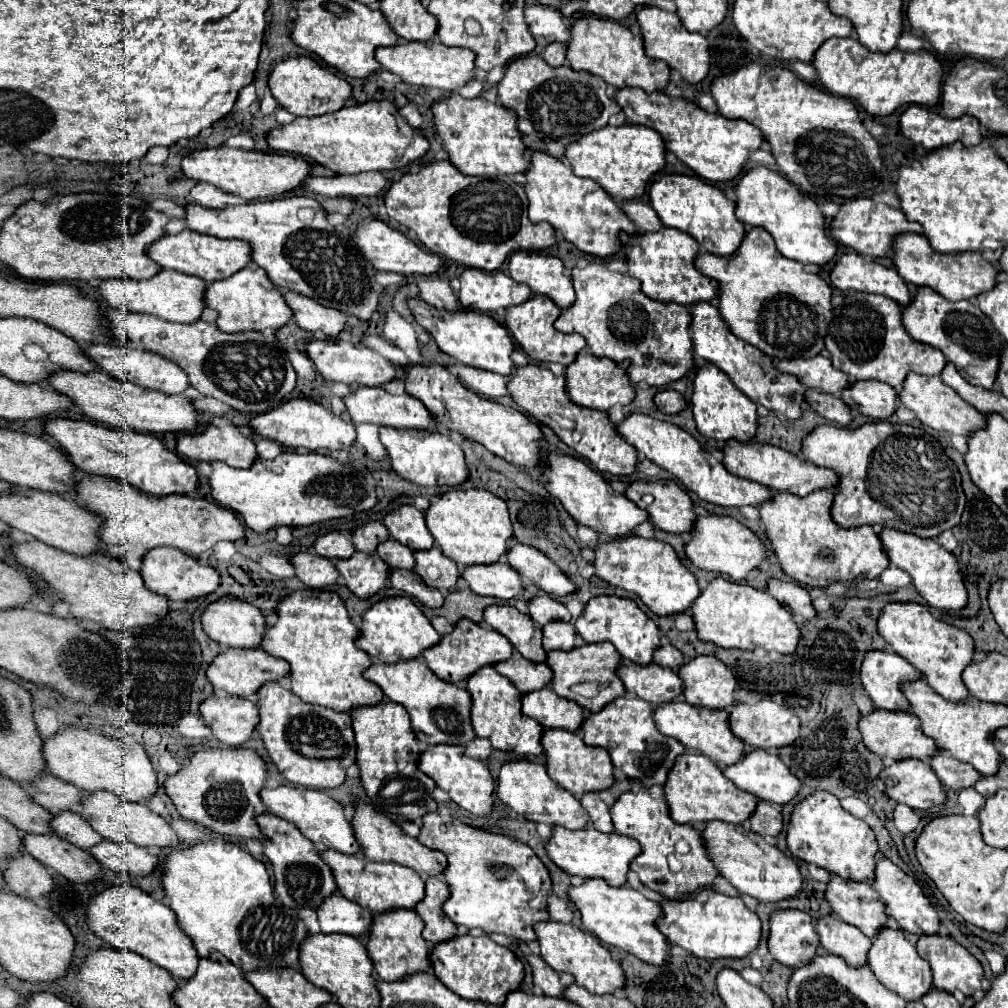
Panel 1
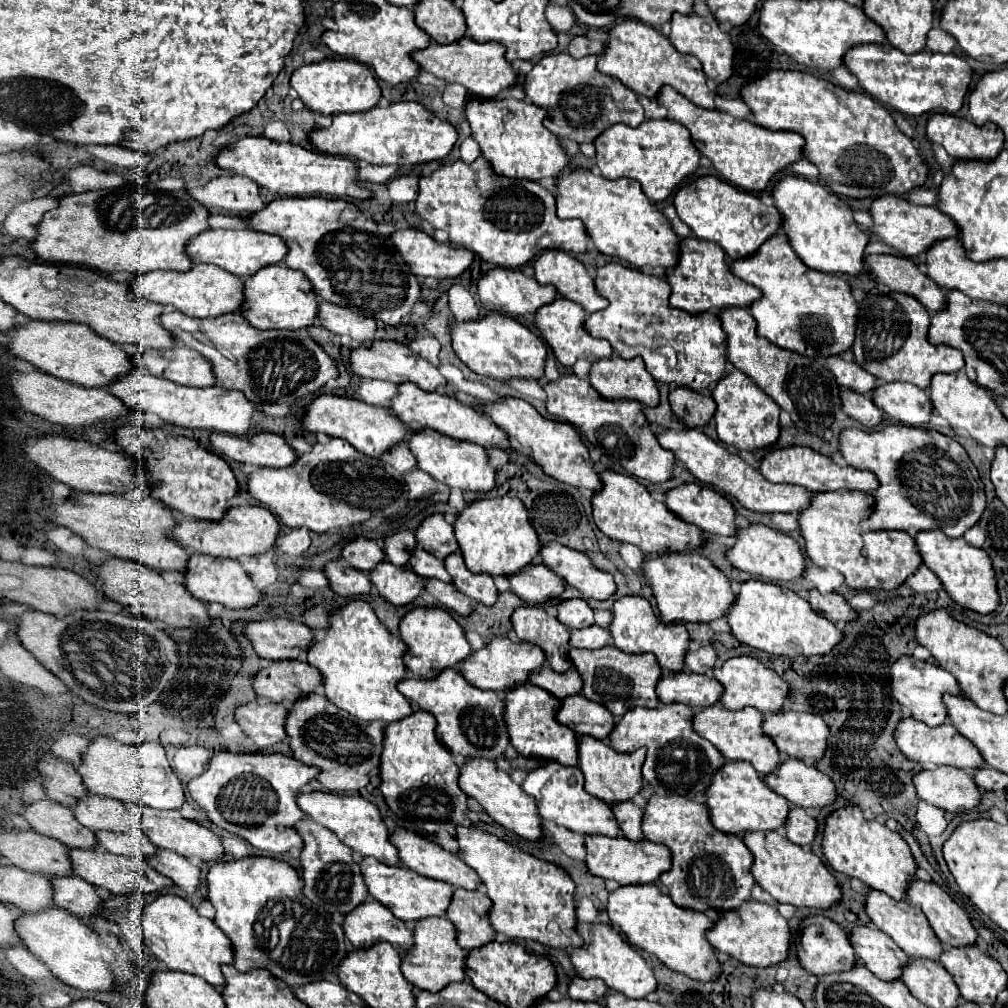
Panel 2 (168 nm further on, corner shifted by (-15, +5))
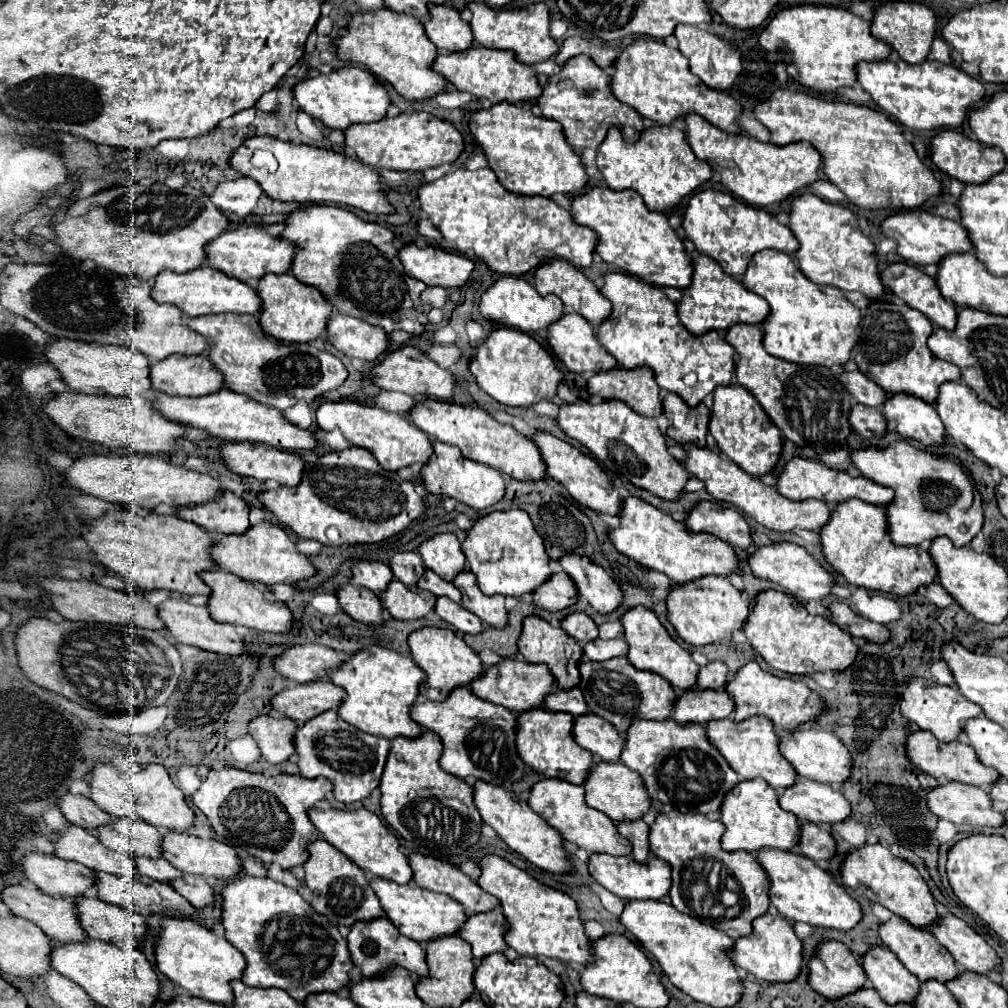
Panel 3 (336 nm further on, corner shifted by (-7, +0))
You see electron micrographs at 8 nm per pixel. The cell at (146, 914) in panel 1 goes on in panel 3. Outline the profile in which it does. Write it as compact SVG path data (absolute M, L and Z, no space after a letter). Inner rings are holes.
M163 918L163 932L155 948L159 970L183 990L191 992L191 996L225 1004L233 1004L231 980L243 978L245 960L243 954L231 946L225 938L215 936L211 930L201 926L191 918Z

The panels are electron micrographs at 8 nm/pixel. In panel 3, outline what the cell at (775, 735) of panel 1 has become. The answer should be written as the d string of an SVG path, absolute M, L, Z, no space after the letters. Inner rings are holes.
M795 730L789 736L781 736L781 754L793 764L799 776L821 784L843 784L851 776L851 754L847 746L831 732L825 730Z

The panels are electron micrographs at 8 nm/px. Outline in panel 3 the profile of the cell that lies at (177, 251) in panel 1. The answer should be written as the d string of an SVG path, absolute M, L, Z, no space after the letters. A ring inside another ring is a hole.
M239 226L235 230L223 232L207 246L207 264L255 288L257 282L269 272L273 274L289 272L295 254L297 254L297 246L293 242L285 238L275 238L259 226Z

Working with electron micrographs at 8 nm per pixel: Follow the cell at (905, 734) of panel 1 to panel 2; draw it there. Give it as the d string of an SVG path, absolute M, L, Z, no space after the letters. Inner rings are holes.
M907 717L907 719L901 719L897 723L893 739L895 739L899 751L907 759L917 761L925 769L937 767L937 765L951 765L951 767L957 767L957 769L975 769L983 763L977 747L967 737L963 737L951 723L943 723L939 727L927 727L925 723L919 723L917 719Z

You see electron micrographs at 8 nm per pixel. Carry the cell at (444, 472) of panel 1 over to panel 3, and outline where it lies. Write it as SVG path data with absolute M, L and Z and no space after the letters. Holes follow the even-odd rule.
M439 442L439 444L433 444L433 448L435 452L431 460L423 466L423 482L425 482L427 492L437 494L437 496L451 496L475 510L485 510L497 504L505 496L505 478L501 476L501 472L485 464L463 458L459 448L455 446Z

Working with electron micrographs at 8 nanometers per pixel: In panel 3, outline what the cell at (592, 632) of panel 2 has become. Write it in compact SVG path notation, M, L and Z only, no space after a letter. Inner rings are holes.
M623 636L613 638L613 640L601 640L597 638L595 642L589 642L583 646L583 658L589 660L611 660L615 656L627 656L627 640L623 640Z

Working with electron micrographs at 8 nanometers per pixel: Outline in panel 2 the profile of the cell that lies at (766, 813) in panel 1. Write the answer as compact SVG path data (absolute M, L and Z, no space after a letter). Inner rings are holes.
M791 807L789 809L789 815L785 819L785 825L783 825L783 833L789 841L797 843L797 845L811 845L813 837L815 837L815 831L817 831L817 821L807 815L805 809L801 807Z

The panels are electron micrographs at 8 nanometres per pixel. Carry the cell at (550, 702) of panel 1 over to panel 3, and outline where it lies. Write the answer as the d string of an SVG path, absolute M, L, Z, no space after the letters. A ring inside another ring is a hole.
M595 714L579 716L573 726L573 736L577 744L593 752L595 758L603 762L619 762L625 746L625 738L615 730L615 726Z

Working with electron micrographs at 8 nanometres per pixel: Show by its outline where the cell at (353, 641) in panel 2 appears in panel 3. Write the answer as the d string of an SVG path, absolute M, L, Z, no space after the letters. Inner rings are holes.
M371 646L369 650L353 654L343 666L333 670L329 680L345 690L345 700L337 712L347 724L387 740L393 740L395 736L417 738L423 734L423 728L411 718L409 710L417 702L425 672L411 660L409 654L397 654L383 646Z

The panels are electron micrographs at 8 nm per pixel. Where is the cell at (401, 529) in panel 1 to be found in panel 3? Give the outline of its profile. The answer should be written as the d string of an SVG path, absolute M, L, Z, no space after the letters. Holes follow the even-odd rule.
M437 534L421 544L419 554L423 556L425 566L447 582L453 582L459 572L467 570L467 558L463 556L461 542L455 534Z

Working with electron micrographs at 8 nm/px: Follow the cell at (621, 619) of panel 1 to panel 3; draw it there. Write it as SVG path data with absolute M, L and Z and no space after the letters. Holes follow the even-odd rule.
M637 606L637 608L631 608L629 612L625 612L623 616L623 626L625 626L625 638L627 638L627 644L629 644L629 662L639 668L639 670L649 670L649 672L655 672L659 676L663 676L673 688L685 692L685 690L691 690L695 686L695 680L697 680L697 674L699 674L699 668L697 664L693 662L691 654L687 650L683 650L673 638L671 634L667 632L667 628L659 622L659 618L647 610L645 606Z

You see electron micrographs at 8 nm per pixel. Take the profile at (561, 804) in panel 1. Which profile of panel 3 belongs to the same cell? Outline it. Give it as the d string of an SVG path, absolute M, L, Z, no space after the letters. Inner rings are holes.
M543 778L539 780L529 796L529 806L555 830L561 832L561 836L567 842L575 842L579 848L587 850L589 854L611 854L611 856L629 856L631 854L631 842L625 840L611 818L603 816L601 812L595 812L595 808L587 808L587 802L583 800L583 786L571 786L565 780L559 778Z

